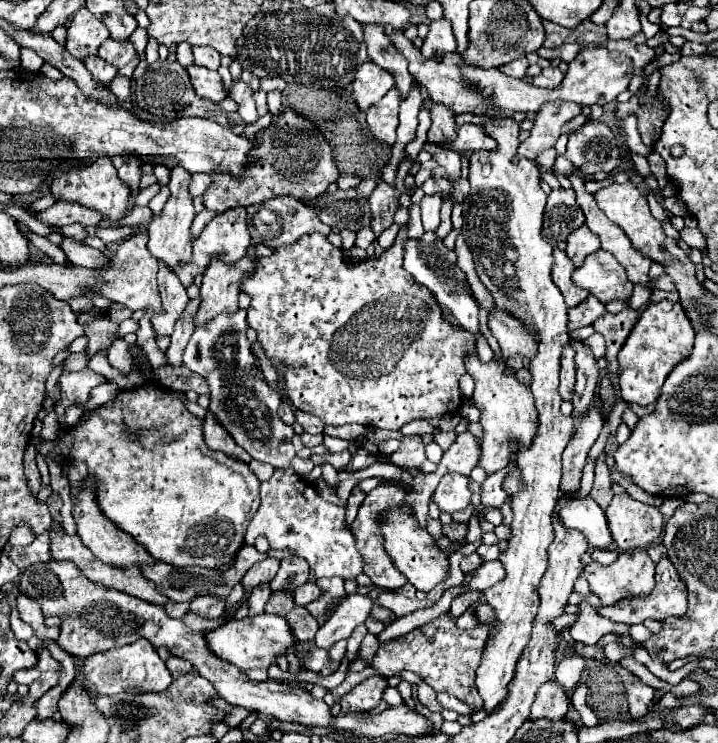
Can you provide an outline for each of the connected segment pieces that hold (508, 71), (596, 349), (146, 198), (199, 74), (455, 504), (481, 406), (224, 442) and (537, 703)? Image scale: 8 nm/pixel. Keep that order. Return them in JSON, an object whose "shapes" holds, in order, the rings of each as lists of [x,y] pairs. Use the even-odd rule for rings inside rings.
{"shapes":[[[[523,57],[523,59],[517,59],[517,61],[511,61],[509,65],[503,65],[501,71],[509,77],[515,77],[515,79],[525,79],[527,77],[527,69],[529,69],[529,61]]],[[[599,333],[591,335],[591,337],[587,339],[587,343],[589,343],[589,347],[593,349],[593,353],[595,353],[595,357],[597,357],[597,359],[605,355],[605,339],[603,339]]],[[[153,183],[151,187],[141,189],[141,193],[135,197],[135,203],[137,203],[137,205],[147,205],[147,203],[149,203],[157,193],[159,193],[159,189],[161,189],[159,183]]],[[[191,65],[191,67],[187,67],[187,73],[189,73],[191,85],[199,97],[211,99],[215,103],[219,103],[221,99],[227,97],[217,71],[211,71],[211,69],[205,69],[199,65]]],[[[459,473],[445,475],[439,481],[431,499],[435,501],[435,505],[439,507],[441,513],[453,515],[457,511],[465,511],[471,503],[471,493],[467,489],[467,477],[463,477]]],[[[469,355],[465,359],[467,371],[475,379],[473,403],[481,411],[481,425],[485,429],[485,435],[481,441],[479,465],[487,473],[495,473],[499,469],[505,469],[515,459],[519,449],[523,449],[523,447],[527,449],[533,443],[533,439],[537,435],[537,427],[539,427],[537,409],[533,405],[533,395],[531,395],[529,385],[519,383],[513,373],[505,373],[503,363],[505,363],[503,359],[501,359],[501,363],[497,363],[493,359],[489,365],[483,365],[477,355]]],[[[207,413],[207,419],[203,421],[203,433],[205,433],[205,443],[213,449],[213,451],[223,451],[229,457],[241,459],[245,463],[251,461],[251,457],[247,455],[245,449],[241,449],[231,437],[229,433],[225,433],[225,429],[221,429],[221,425],[217,425],[217,421],[213,421],[213,415]]],[[[549,681],[549,683],[541,685],[541,689],[537,691],[529,719],[533,719],[533,721],[535,719],[559,721],[565,717],[567,707],[569,707],[567,693],[555,681]]]]}

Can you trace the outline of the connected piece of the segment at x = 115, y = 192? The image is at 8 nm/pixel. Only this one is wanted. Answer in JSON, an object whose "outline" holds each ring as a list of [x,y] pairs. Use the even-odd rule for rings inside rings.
{"outline":[[[99,157],[97,161],[91,161],[89,165],[85,165],[81,169],[71,169],[71,171],[61,173],[57,179],[53,179],[51,193],[57,197],[57,203],[59,201],[77,203],[81,207],[87,207],[87,209],[103,215],[103,221],[99,225],[87,227],[89,235],[95,235],[99,229],[115,229],[117,221],[127,215],[129,201],[131,201],[129,189],[125,189],[125,185],[121,185],[121,179],[117,177],[117,171],[109,157]]]}

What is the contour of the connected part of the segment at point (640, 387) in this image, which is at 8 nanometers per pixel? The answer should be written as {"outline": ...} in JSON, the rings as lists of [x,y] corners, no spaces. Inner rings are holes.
{"outline":[[[659,301],[653,305],[647,305],[645,311],[641,313],[639,321],[631,329],[625,345],[619,351],[619,387],[621,387],[621,397],[627,403],[637,403],[637,405],[649,405],[659,399],[661,387],[667,379],[667,375],[681,363],[685,361],[691,351],[693,351],[693,339],[695,331],[681,307],[681,303],[671,303],[671,301]]]}

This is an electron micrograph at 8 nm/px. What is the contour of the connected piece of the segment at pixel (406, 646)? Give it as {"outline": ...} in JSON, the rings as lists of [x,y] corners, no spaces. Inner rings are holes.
{"outline":[[[441,615],[439,619],[379,647],[371,665],[379,669],[385,677],[397,677],[403,669],[413,671],[435,691],[445,691],[457,697],[461,703],[469,705],[471,711],[481,711],[483,700],[477,691],[475,676],[488,635],[487,626],[459,629],[449,615]]]}

